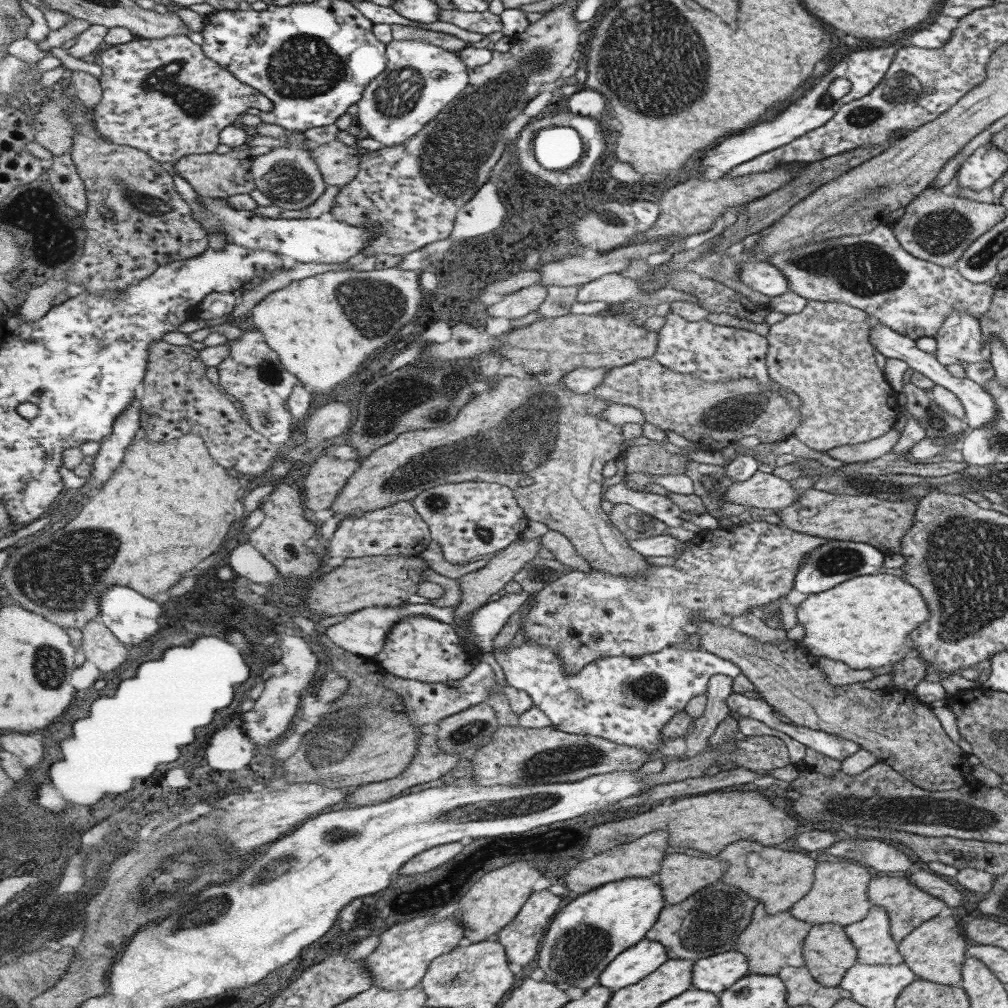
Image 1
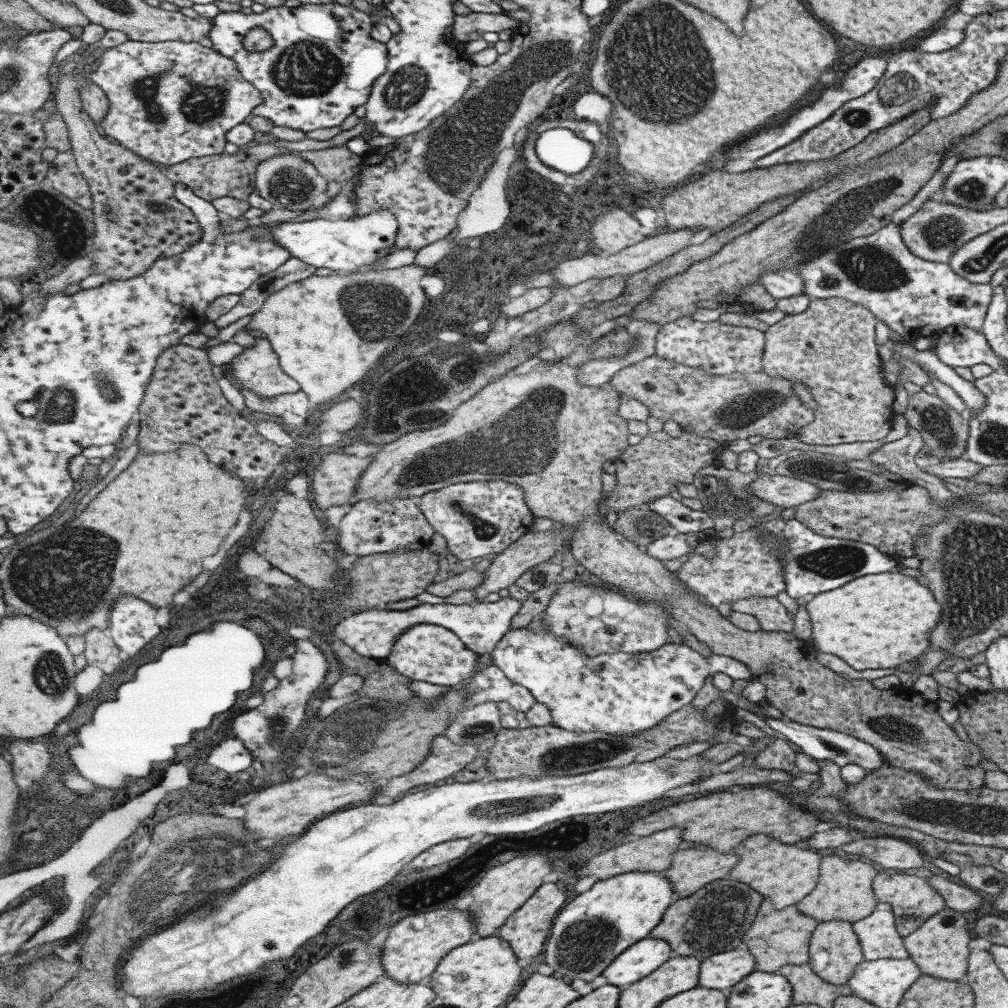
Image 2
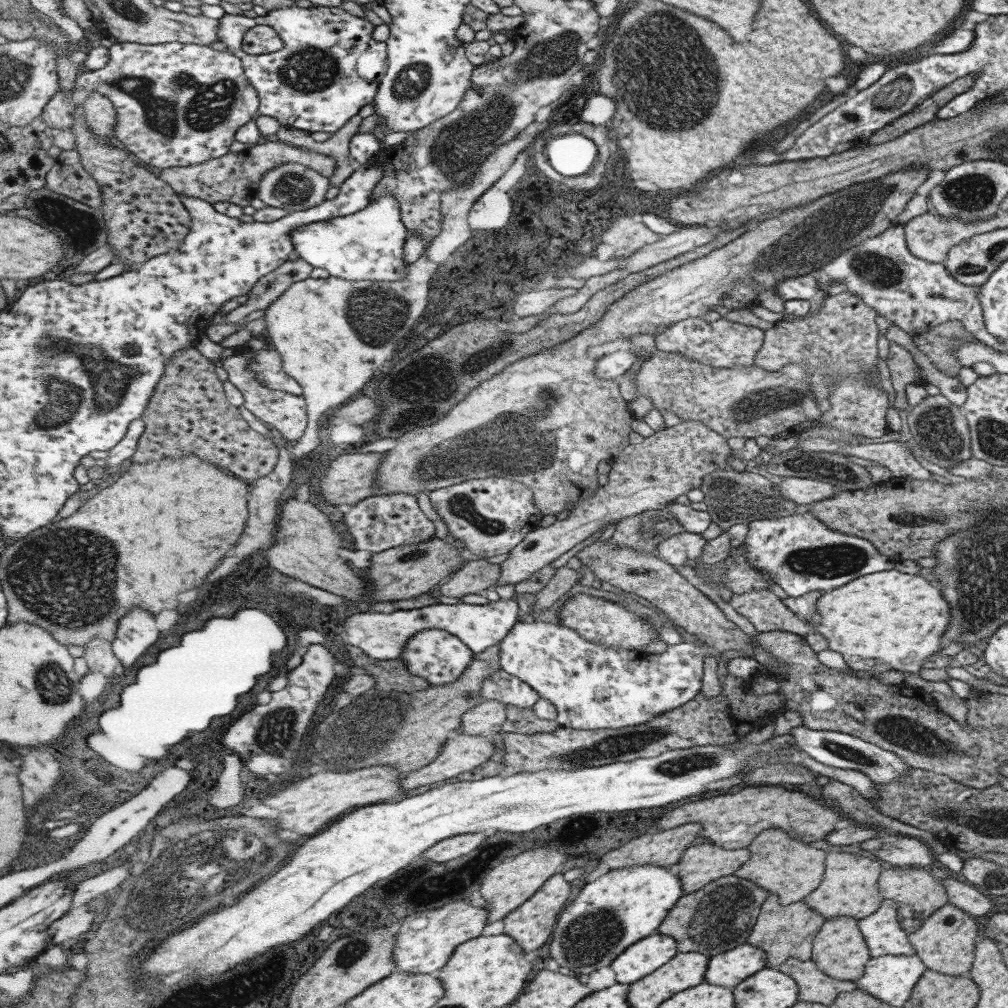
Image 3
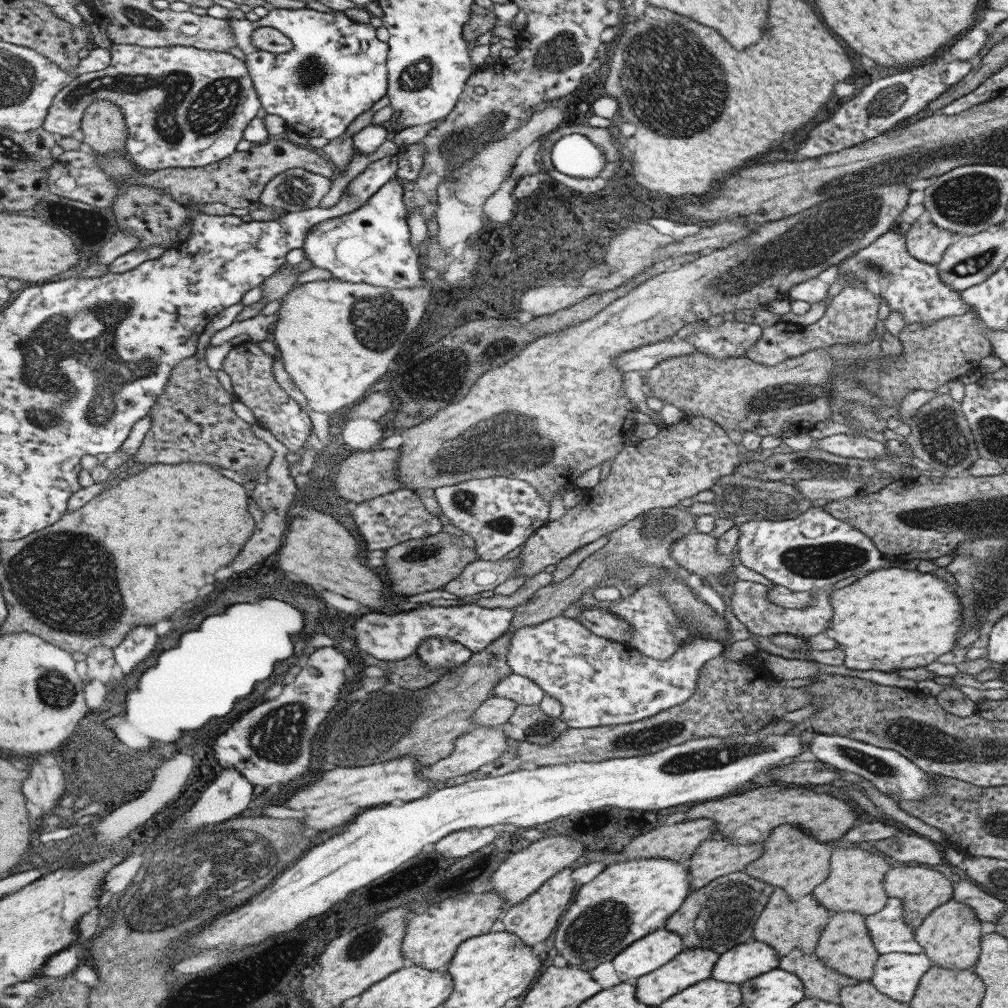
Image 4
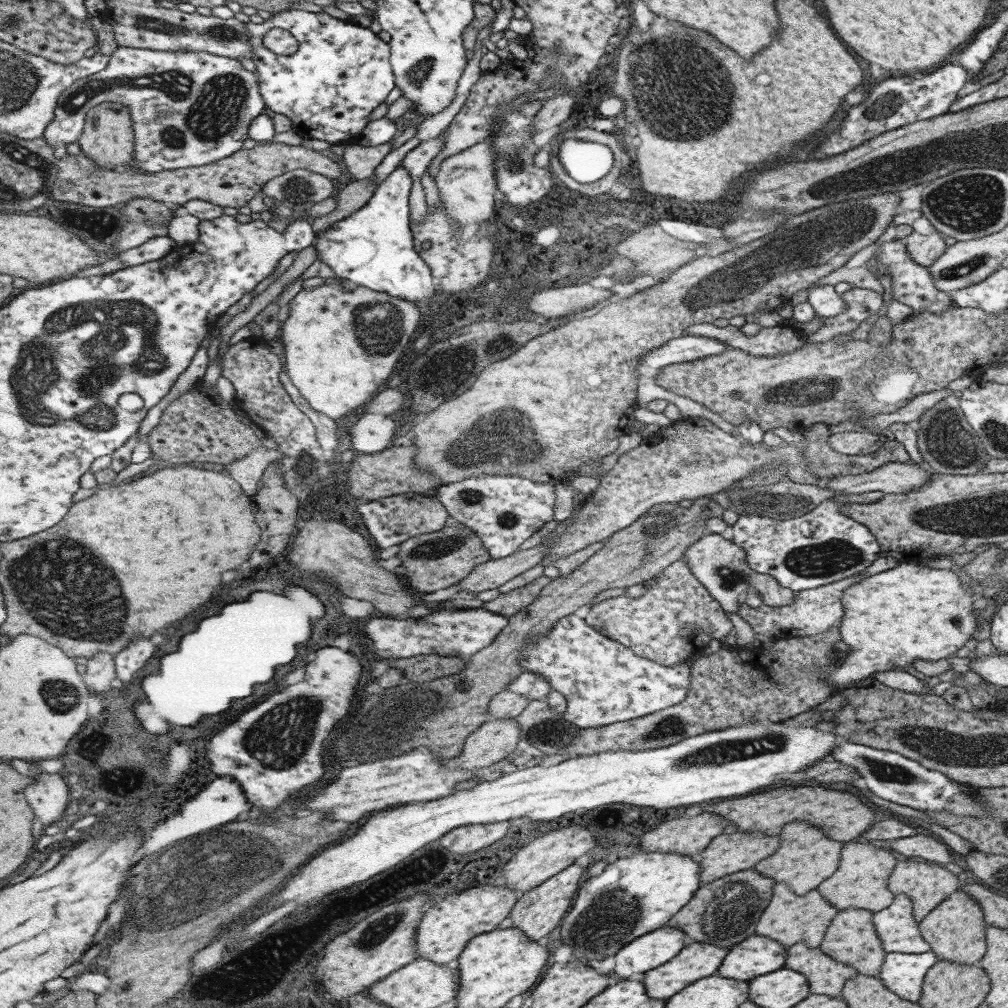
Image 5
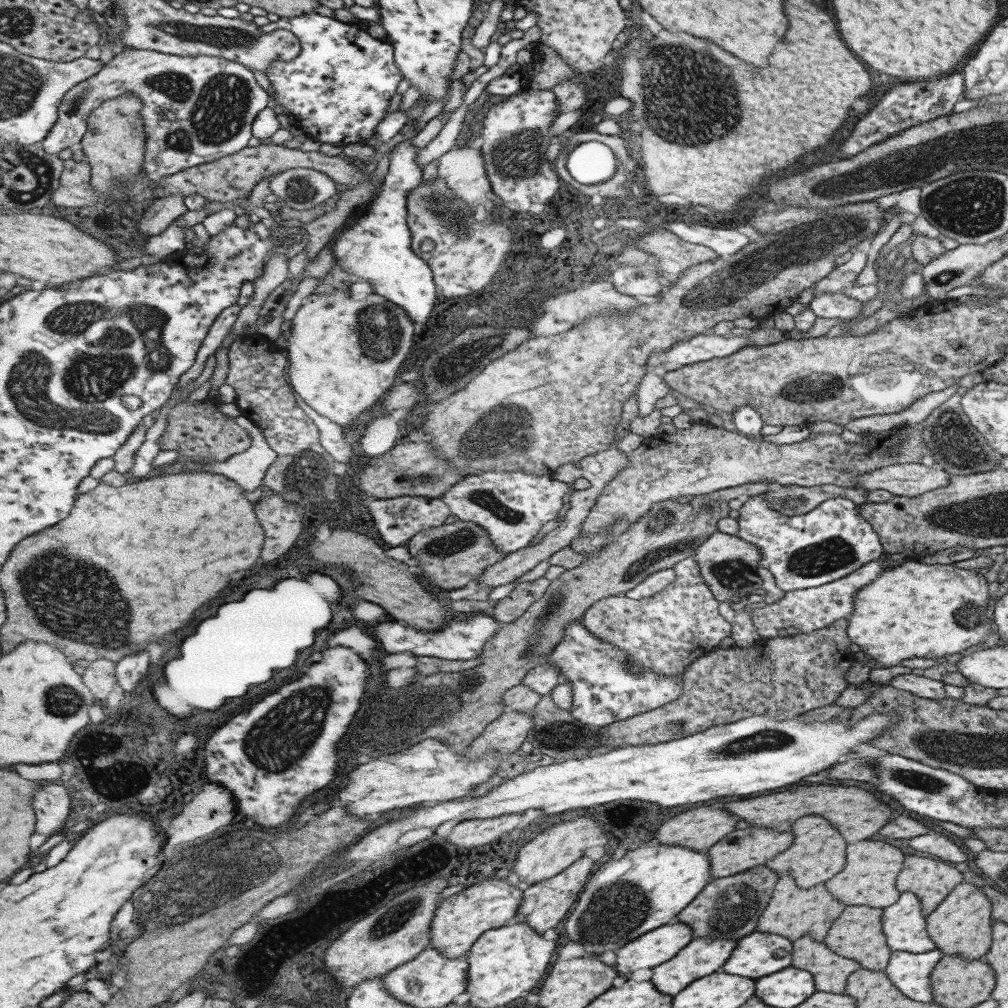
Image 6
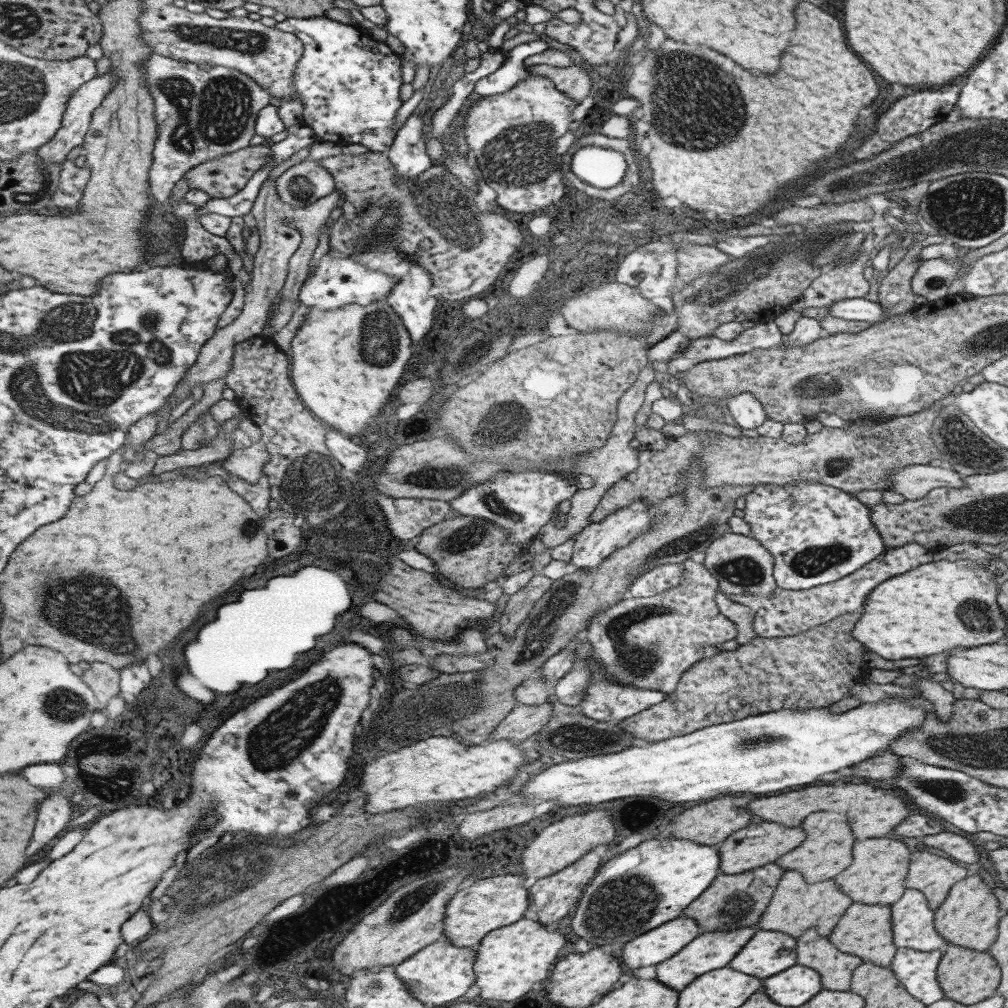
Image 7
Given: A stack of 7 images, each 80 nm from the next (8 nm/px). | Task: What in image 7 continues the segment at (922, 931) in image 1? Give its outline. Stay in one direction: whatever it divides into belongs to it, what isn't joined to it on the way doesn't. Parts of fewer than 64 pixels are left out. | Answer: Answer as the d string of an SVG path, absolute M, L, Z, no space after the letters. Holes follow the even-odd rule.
M977 876L965 877L948 890L945 900L934 910L934 929L947 943L986 952L997 936L1001 916L998 902L992 889Z

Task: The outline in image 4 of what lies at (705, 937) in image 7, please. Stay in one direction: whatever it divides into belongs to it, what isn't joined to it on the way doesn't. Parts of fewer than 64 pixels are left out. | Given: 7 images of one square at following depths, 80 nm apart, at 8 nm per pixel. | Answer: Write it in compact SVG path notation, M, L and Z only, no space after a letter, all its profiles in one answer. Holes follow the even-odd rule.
M687 948L653 973L639 977L638 1001L649 1006L661 1005L674 994L701 980L710 978L719 954L704 948Z

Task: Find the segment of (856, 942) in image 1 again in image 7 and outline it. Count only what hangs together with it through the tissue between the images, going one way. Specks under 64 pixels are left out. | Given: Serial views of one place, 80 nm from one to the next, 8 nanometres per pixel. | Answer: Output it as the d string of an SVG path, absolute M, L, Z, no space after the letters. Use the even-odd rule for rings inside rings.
M907 888L897 902L888 905L892 943L896 948L927 952L945 947L947 942L934 929L934 911L918 890Z

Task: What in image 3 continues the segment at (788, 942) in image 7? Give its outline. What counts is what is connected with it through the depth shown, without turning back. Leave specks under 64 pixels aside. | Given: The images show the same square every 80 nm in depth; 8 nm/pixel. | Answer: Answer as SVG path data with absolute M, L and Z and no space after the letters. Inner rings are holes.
M746 942L710 957L703 982L732 988L754 972L765 968L764 964L765 953Z

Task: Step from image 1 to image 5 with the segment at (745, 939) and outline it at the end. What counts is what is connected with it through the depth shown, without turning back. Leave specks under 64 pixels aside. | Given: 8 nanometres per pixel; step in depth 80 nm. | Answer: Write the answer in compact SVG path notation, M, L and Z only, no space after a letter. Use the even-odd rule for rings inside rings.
M775 882L772 897L755 923L754 934L774 939L775 942L787 948L800 940L811 948L818 947L825 934L825 928L837 914L837 910L831 908L821 896L816 889L799 896L791 892L784 882Z

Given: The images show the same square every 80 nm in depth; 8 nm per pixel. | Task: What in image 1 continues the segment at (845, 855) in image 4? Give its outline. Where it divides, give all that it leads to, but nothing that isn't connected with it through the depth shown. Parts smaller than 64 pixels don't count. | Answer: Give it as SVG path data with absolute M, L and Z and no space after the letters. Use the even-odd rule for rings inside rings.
M846 860L819 862L813 872L811 888L788 910L793 918L799 918L809 924L825 924L833 922L839 926L847 926L859 922L869 910L871 904L866 899L866 888L872 876L865 867Z

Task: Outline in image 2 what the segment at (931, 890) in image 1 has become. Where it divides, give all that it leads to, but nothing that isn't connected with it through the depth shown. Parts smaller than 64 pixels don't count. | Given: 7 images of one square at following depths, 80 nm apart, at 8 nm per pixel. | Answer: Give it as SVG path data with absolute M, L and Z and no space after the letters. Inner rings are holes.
M939 875L929 876L926 881L937 894L941 895L944 906L951 910L963 913L975 912L981 908L981 898L967 887L961 887Z

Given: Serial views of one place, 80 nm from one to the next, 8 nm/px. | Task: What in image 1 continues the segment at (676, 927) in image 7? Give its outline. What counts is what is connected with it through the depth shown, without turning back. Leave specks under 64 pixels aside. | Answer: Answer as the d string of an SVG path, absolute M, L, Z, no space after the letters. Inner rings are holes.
M647 938L624 950L602 972L599 984L613 990L637 985L668 959L662 943Z

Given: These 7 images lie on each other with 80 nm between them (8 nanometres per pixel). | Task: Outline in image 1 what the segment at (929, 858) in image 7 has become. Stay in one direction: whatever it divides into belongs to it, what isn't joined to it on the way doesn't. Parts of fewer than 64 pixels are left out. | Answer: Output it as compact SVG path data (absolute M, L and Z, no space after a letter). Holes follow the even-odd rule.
M886 875L871 878L866 888L866 899L869 904L882 906L885 909L890 926L890 937L897 943L916 926L937 916L946 906L944 902L941 902L941 899L919 890L908 878Z

